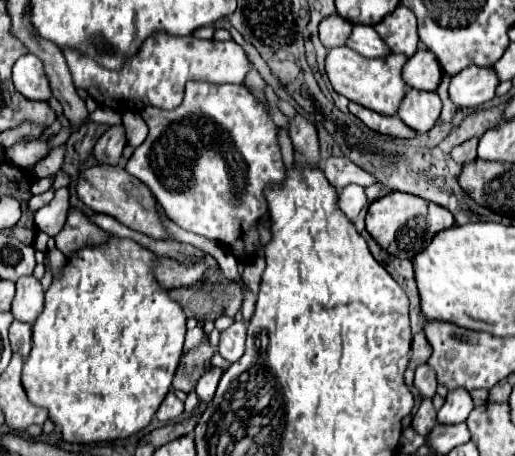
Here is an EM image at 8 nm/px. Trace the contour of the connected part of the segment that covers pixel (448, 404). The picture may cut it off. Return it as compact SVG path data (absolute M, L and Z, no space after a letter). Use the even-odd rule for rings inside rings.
M449 392L445 398L443 408L437 412L439 424L461 424L467 420L467 416L473 410L473 402L469 392Z

